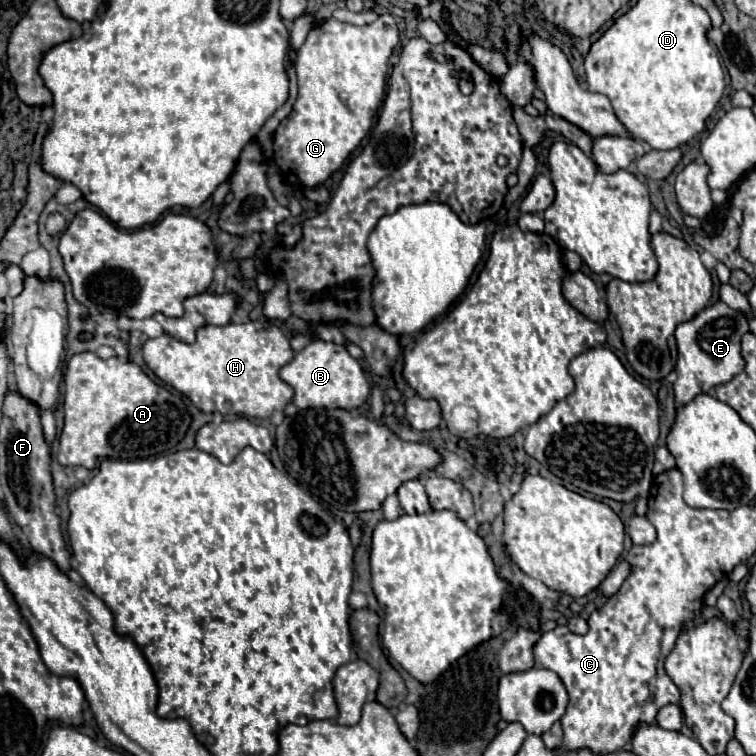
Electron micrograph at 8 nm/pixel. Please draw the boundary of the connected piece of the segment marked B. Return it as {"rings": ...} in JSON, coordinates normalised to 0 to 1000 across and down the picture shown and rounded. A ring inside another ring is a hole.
{"rings":[[[414,450],[409,458],[396,463],[390,474],[372,487],[372,500],[388,513],[388,534],[393,540],[475,540],[491,519],[491,511],[480,495],[480,487],[470,474],[462,471],[456,458]]]}

